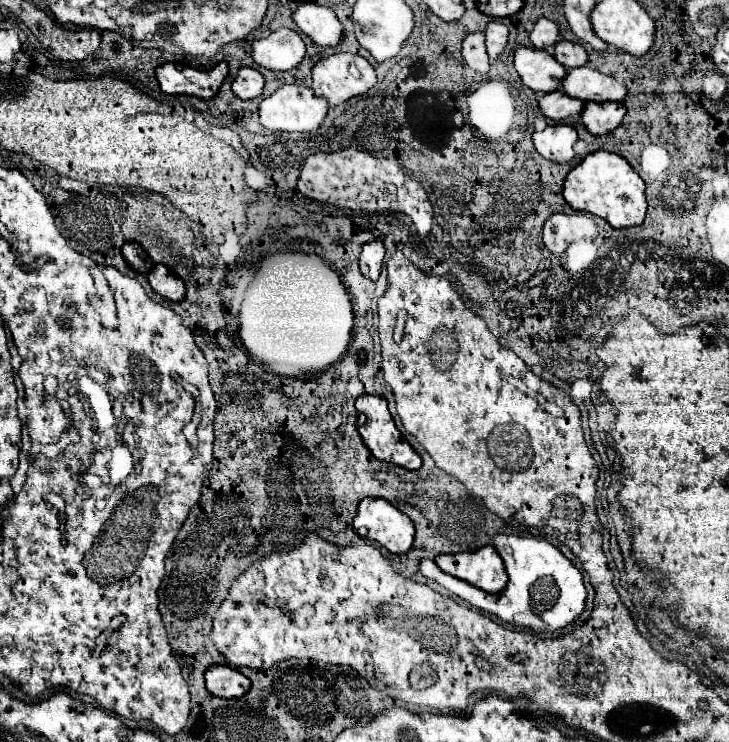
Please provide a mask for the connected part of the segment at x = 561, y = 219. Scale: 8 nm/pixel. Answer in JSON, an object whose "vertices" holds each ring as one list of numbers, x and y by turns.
{"vertices":[[557,213,551,215,543,225,543,243,555,255,561,255,569,247,569,243,577,239,595,239,597,235,599,229,595,221,583,213]]}

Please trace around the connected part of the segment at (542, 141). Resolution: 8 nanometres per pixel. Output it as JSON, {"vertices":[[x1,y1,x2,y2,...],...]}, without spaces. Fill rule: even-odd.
{"vertices":[[563,123,547,125,543,131,533,133,535,149,545,159,555,161,555,163,571,163,577,157,575,149,573,149,577,139,579,139,579,135,577,135,575,127,563,125]]}

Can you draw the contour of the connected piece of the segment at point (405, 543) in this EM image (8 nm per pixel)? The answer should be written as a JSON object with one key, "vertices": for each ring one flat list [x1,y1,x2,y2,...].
{"vertices":[[365,497,353,519,355,533,381,543,389,553,403,555,413,545,413,521,389,501]]}

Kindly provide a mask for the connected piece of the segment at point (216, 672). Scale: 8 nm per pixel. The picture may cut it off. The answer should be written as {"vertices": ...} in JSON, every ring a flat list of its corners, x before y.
{"vertices":[[229,665,209,667,205,673,205,681,207,681,207,689,215,697,227,697,227,699,243,697,251,687,251,681,241,671]]}

